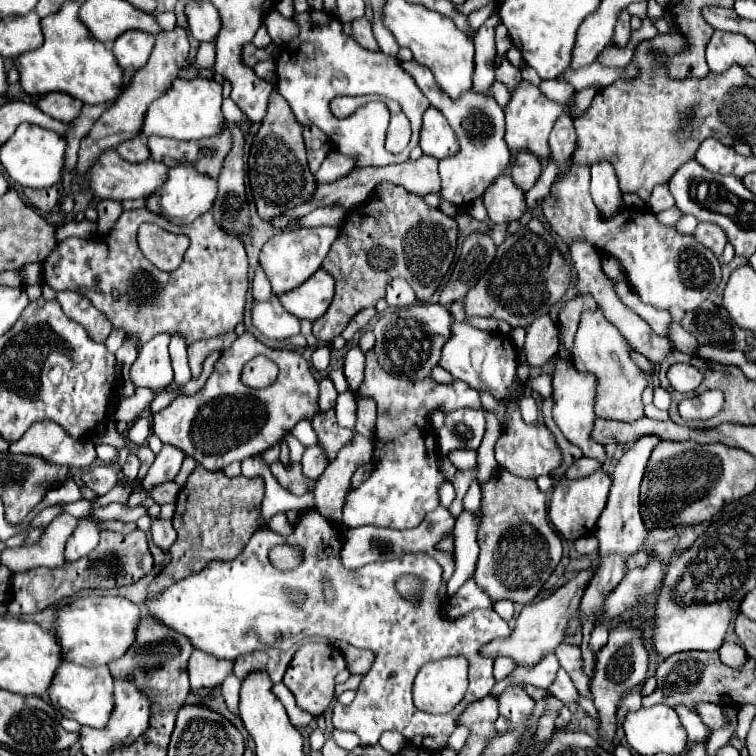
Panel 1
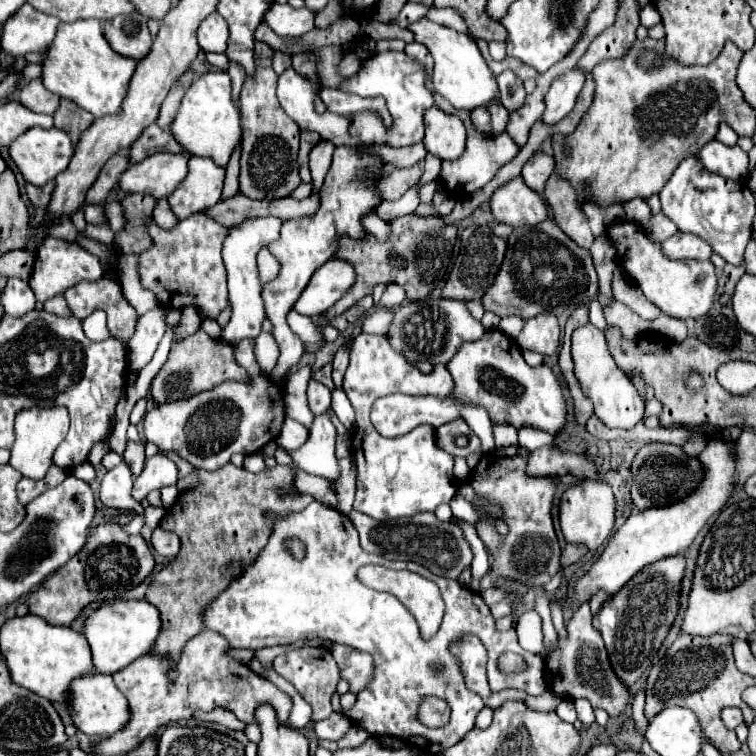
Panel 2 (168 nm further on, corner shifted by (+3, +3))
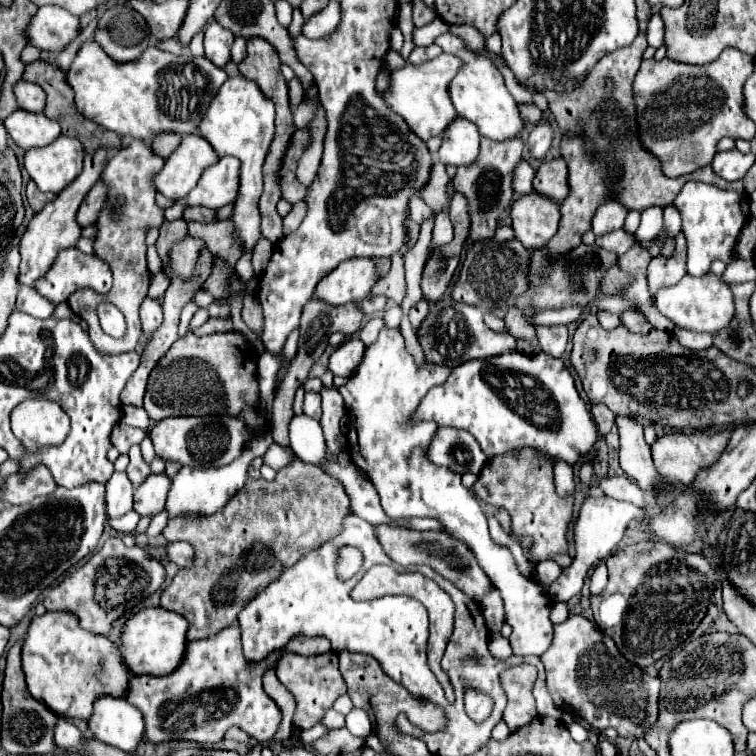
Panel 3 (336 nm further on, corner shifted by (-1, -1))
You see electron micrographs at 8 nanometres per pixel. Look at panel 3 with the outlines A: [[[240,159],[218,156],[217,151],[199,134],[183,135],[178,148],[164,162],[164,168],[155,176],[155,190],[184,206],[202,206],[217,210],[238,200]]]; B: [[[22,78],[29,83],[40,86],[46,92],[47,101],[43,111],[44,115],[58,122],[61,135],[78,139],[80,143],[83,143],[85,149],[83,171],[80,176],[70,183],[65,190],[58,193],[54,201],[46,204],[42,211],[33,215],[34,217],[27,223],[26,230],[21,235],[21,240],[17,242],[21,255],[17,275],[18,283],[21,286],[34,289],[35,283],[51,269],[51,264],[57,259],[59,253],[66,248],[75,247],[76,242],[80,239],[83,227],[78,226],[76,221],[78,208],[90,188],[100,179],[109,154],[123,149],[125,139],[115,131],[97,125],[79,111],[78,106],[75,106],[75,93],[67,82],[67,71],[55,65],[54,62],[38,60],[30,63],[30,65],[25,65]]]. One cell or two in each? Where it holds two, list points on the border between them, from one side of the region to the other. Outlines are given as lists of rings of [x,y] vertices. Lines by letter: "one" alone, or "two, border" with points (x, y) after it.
A: two, border (221, 157), (201, 175), (181, 202)
B: two, border (110, 152), (102, 147), (92, 154), (85, 154)

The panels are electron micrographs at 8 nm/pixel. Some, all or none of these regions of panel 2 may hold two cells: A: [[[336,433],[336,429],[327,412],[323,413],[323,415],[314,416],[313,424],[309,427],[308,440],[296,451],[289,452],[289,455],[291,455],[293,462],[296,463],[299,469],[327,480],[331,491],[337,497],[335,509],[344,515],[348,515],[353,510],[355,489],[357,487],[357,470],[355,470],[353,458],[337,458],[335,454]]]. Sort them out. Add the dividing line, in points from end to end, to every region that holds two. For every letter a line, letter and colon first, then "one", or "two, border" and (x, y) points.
A: two, border (337, 458), (338, 473), (332, 480), (327, 480)

